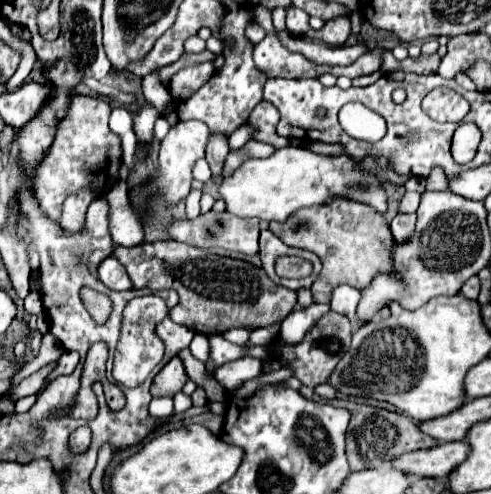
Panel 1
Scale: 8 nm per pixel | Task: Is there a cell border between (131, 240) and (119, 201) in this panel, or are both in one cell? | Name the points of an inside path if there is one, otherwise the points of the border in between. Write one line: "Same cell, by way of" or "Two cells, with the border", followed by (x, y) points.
Same cell, by way of (118, 222)

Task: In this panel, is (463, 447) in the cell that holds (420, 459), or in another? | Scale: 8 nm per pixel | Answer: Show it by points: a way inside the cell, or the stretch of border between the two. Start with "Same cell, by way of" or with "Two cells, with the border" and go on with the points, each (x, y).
Same cell, by way of (441, 451)

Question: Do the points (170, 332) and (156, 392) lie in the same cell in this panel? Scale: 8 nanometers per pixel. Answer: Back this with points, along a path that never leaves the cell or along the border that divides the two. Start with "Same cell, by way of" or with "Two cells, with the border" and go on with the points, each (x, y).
Two cells, with the border (153, 378), (157, 376), (157, 374), (165, 367), (165, 364), (167, 364), (167, 362), (169, 362), (169, 360), (171, 360), (172, 357), (176, 357)

